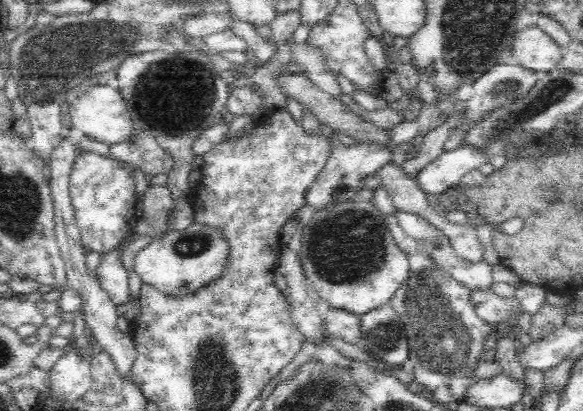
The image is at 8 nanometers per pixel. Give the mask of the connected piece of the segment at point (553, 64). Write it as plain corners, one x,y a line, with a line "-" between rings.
537,26
516,31
511,42
512,61
536,73
558,68
562,53
563,50

